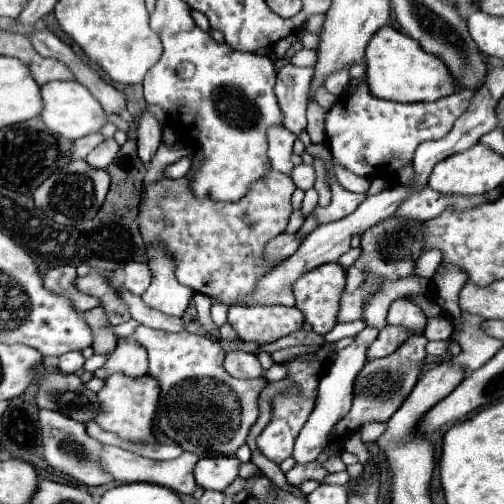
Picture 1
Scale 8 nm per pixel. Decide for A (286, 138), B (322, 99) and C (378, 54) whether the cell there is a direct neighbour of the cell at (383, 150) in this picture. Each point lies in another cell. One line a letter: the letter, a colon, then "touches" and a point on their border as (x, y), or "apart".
A: apart
B: touches (333, 103)
C: touches (405, 102)

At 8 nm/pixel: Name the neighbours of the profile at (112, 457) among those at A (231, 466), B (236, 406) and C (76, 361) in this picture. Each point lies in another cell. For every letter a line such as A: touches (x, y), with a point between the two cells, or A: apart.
A: touches (192, 472)
B: touches (192, 452)
C: apart

